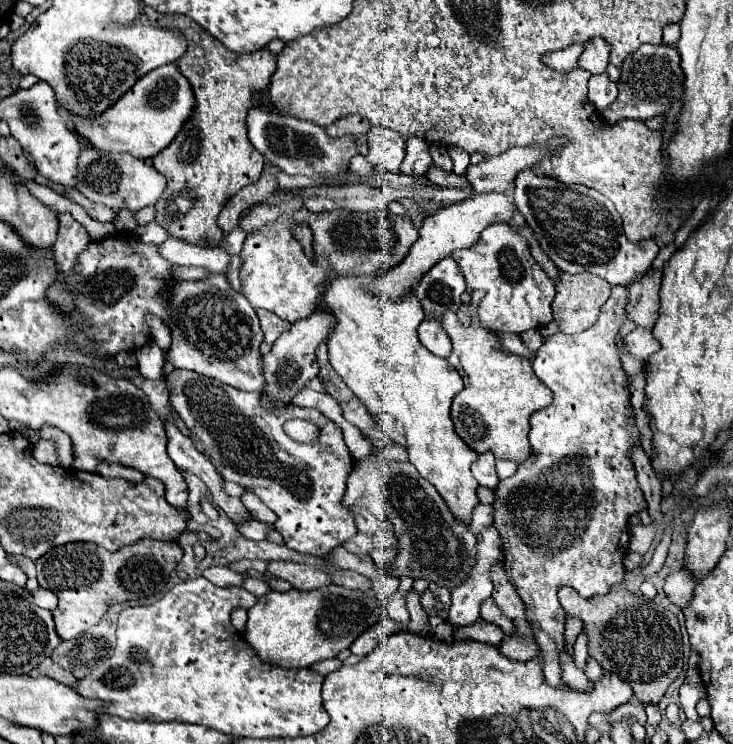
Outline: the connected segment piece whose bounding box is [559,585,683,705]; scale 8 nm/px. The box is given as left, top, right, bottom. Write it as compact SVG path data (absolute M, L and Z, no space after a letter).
M615 585L611 587L611 591L603 597L591 597L591 599L583 599L579 597L579 593L571 587L561 587L559 589L559 603L565 609L567 617L579 617L583 621L583 629L587 633L589 639L589 655L593 659L597 659L597 663L607 671L607 673L615 673L619 675L623 681L627 681L633 689L633 695L641 701L641 703L651 703L657 705L667 687L679 677L679 673L683 671L683 645L681 645L681 627L679 627L679 619L663 609L661 605L647 601L643 597L635 597L631 595L623 585Z

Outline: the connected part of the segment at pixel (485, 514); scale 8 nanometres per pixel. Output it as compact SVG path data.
M477 505L473 509L473 521L471 521L473 533L479 533L481 529L489 527L491 523L493 523L493 507L491 505Z

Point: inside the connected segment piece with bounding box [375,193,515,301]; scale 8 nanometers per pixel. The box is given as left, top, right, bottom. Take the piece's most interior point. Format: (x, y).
(458, 226)

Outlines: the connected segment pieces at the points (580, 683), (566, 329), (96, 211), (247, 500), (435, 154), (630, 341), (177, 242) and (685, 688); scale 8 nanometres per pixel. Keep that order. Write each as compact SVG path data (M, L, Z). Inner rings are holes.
M563 653L561 657L561 667L563 667L563 681L575 689L575 691L581 691L581 693L589 693L593 691L593 681L587 679L587 675L575 667L575 663L571 661L571 657L567 653Z
M559 273L559 277L561 277L561 281L557 285L557 295L553 301L553 317L555 317L561 333L575 335L575 333L589 329L597 321L599 309L611 295L611 285L605 279L593 277L591 273L583 273L583 275Z
M67 189L67 193L65 193L69 199L73 199L73 201L77 201L85 211L87 211L87 215L91 217L91 219L95 219L95 221L111 221L111 219L115 219L117 217L117 211L113 211L113 209L107 209L105 205L97 205L97 203L93 203L93 201L89 201L85 195L81 195L77 189Z
M245 491L243 495L241 495L241 503L245 505L245 509L249 509L249 513L255 517L255 519L259 519L259 521L263 521L263 523L275 523L275 513L273 511L269 511L267 509L267 505L263 505L263 501L255 495L255 493L251 493L251 491Z
M430 145L429 147L434 165L451 172L453 170L452 159L450 158L446 149Z
M633 329L629 335L625 335L625 347L629 355L641 359L643 363L649 359L651 353L659 349L651 331L645 331L645 329Z
M169 237L161 247L161 253L169 257L171 263L189 265L189 267L205 267L209 273L225 275L229 273L229 253L223 247L197 247L183 243L181 239Z
M695 649L691 651L689 667L687 667L687 679L681 685L679 695L681 695L681 707L685 711L686 718L696 721L699 718L696 711L697 701L705 699L707 693L705 693L705 685L701 681L701 675L699 675L699 653Z

